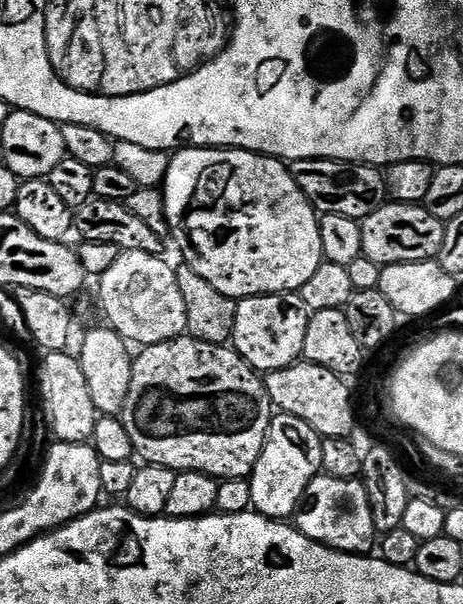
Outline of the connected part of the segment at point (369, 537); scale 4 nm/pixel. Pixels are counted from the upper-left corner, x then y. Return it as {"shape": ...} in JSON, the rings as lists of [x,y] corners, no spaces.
{"shape":[[[320,472],[309,483],[309,487],[305,487],[305,495],[301,495],[301,503],[295,509],[293,524],[301,535],[339,553],[367,555],[377,545],[369,491],[357,477],[333,479],[333,475]]]}

